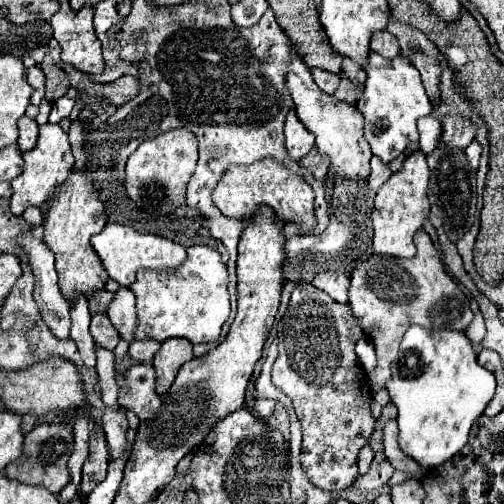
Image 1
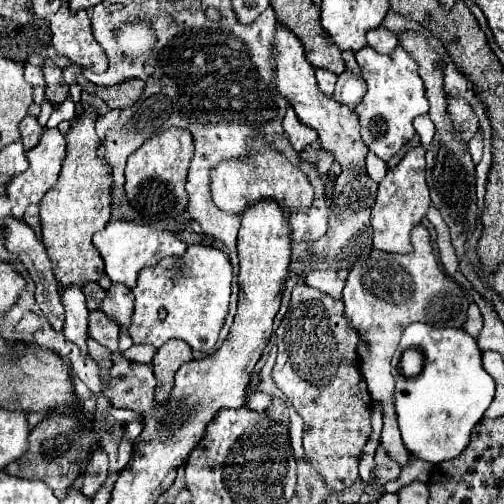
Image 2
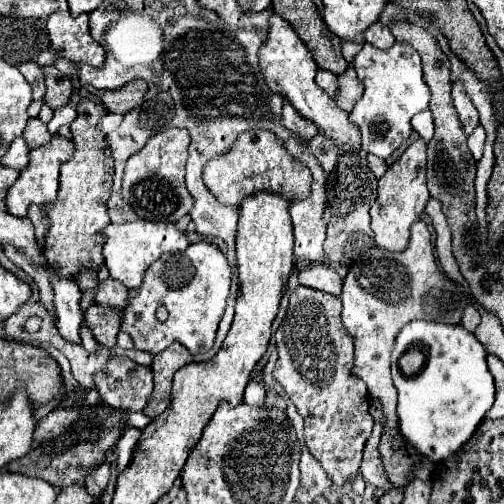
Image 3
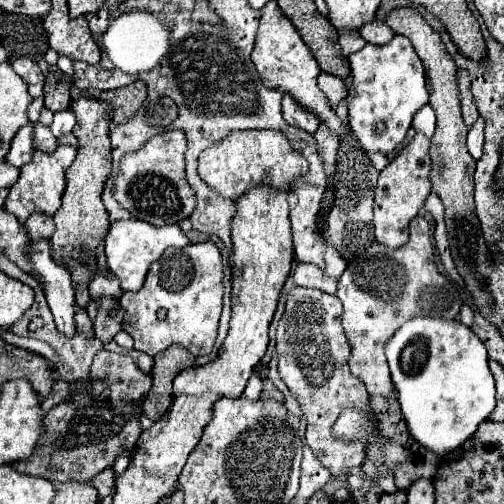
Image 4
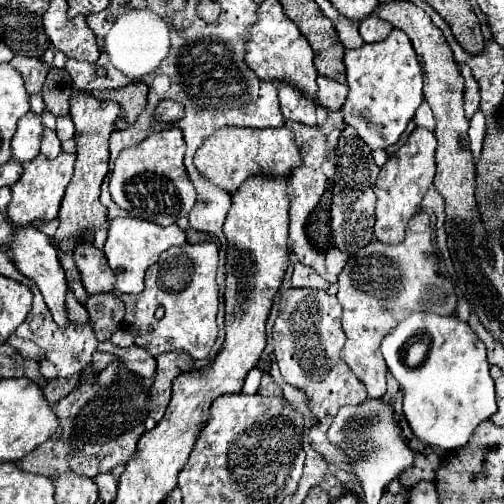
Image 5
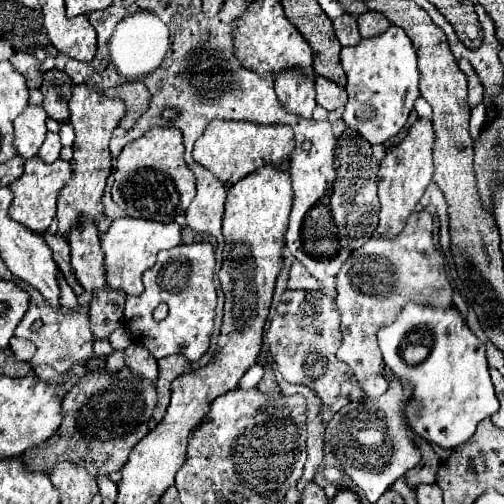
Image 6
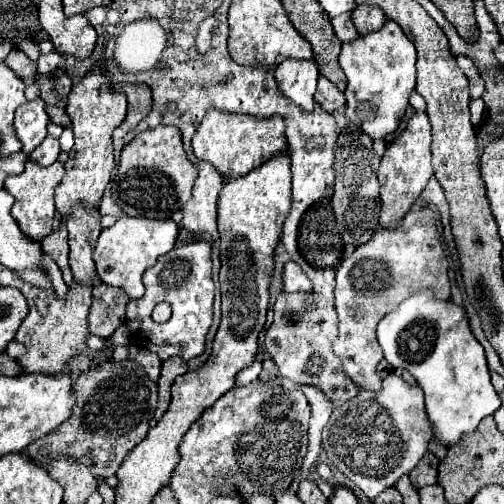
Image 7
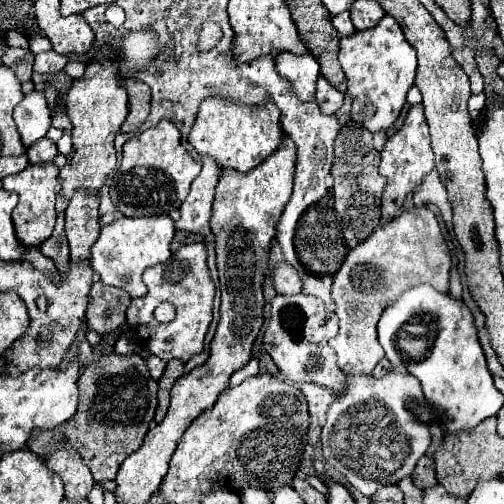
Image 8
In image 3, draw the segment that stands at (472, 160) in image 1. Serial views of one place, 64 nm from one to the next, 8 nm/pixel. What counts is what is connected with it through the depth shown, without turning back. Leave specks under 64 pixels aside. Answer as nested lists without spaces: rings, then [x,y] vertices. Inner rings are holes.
[[[478,126],[472,136],[468,136],[468,148],[474,156],[474,160],[480,160],[482,158],[482,146],[484,146],[484,138],[486,138],[486,132],[482,126]]]

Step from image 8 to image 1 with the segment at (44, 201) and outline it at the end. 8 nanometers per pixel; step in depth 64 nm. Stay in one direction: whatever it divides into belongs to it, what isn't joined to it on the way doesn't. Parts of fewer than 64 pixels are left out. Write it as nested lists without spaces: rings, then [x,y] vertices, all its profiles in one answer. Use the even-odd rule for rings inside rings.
[[[42,124],[36,148],[24,154],[24,172],[12,180],[12,198],[10,210],[20,216],[28,206],[40,206],[48,196],[54,194],[56,186],[70,174],[74,166],[74,156],[70,152],[68,134],[60,128],[60,124]]]

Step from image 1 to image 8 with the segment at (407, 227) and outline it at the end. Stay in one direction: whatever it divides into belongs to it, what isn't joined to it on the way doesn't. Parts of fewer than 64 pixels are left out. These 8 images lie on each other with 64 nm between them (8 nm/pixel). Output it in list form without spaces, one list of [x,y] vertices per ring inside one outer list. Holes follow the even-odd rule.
[[[412,106],[404,126],[392,138],[388,138],[382,150],[382,162],[378,170],[380,176],[386,178],[386,186],[382,194],[382,218],[386,220],[396,218],[404,208],[406,196],[416,192],[416,188],[422,184],[424,176],[432,172],[432,168],[434,168],[434,154],[430,148],[430,132],[424,118],[424,110],[422,106]]]

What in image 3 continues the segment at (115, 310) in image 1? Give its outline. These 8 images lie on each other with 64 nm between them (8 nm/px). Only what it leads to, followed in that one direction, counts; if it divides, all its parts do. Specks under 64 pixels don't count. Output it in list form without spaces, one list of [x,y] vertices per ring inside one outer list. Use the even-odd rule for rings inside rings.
[[[108,278],[106,282],[98,284],[96,302],[104,308],[114,308],[114,310],[124,312],[124,308],[128,306],[128,288],[124,288],[124,284]]]

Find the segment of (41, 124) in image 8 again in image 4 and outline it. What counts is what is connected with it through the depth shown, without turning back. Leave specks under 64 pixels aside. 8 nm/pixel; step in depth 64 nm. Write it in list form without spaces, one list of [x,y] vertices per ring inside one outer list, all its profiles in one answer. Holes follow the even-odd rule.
[[[30,122],[28,126],[18,130],[18,134],[12,140],[10,152],[6,154],[4,160],[16,168],[22,168],[24,164],[30,162],[32,152],[34,152],[34,148],[32,148],[32,122]]]

